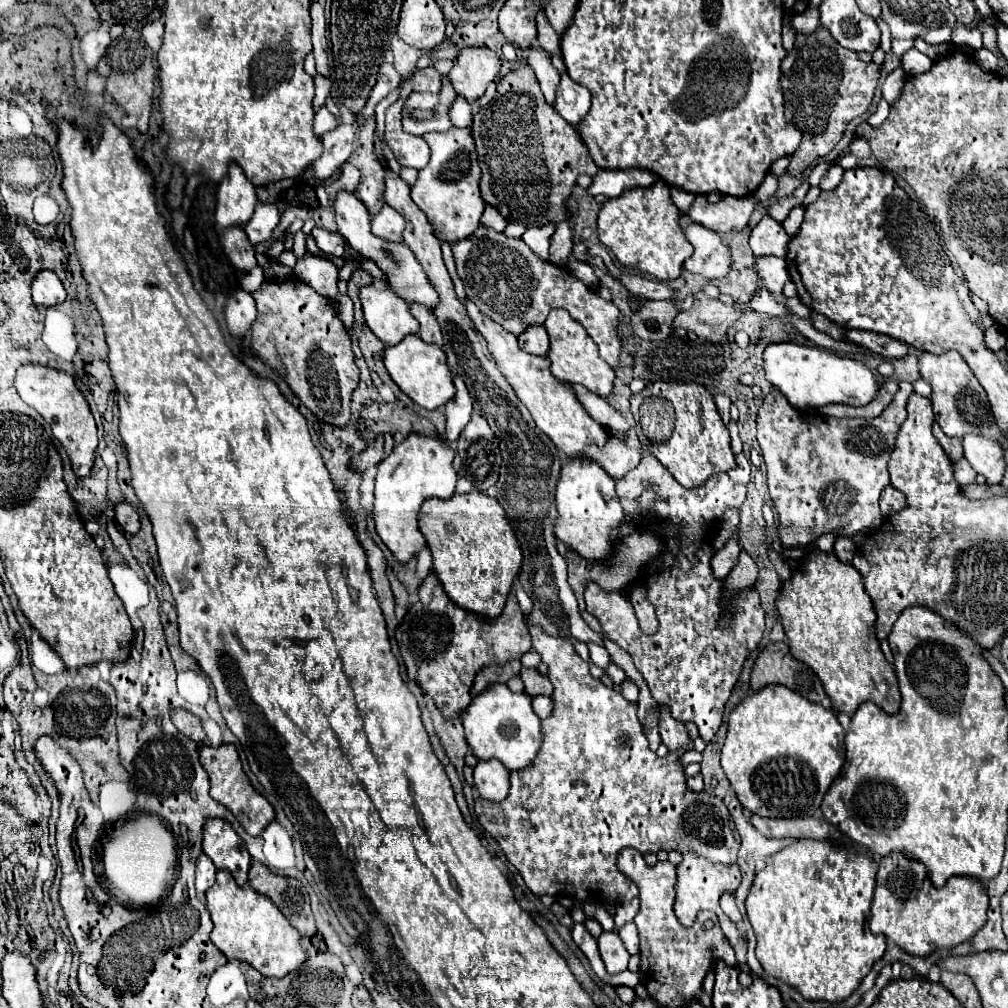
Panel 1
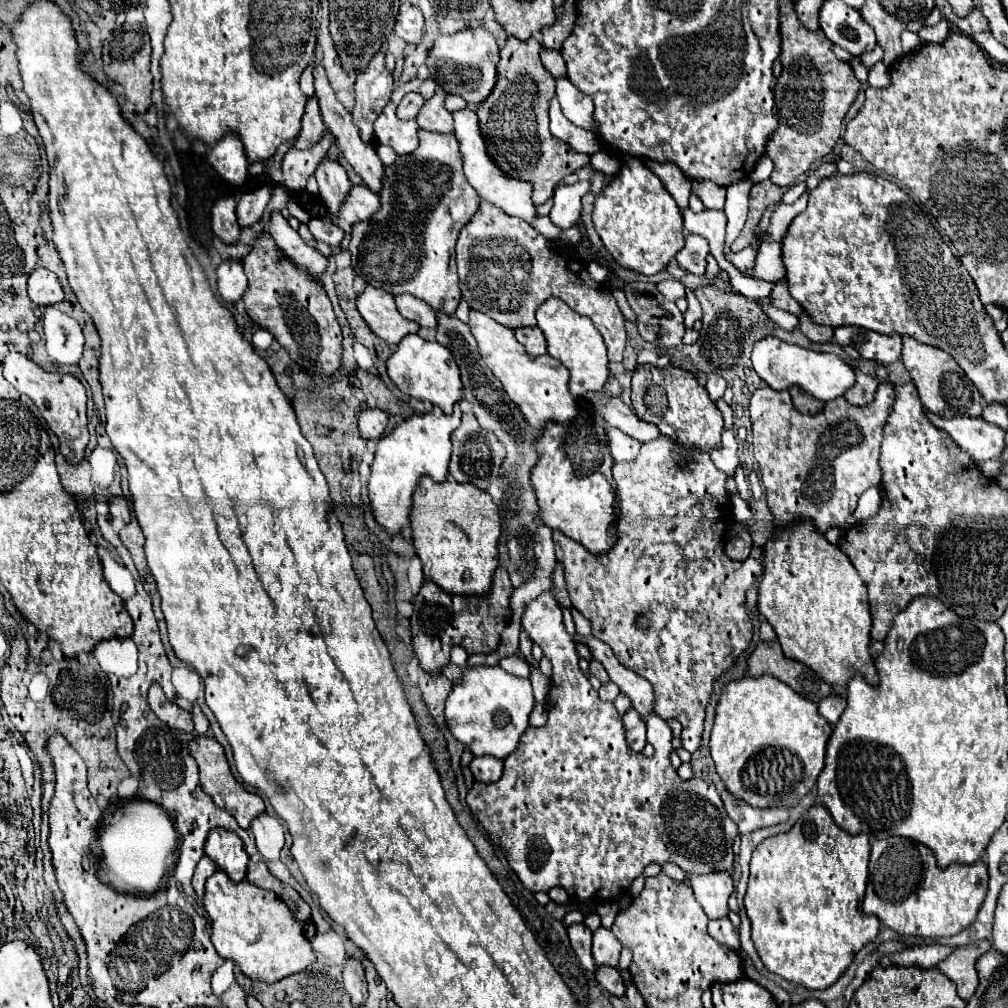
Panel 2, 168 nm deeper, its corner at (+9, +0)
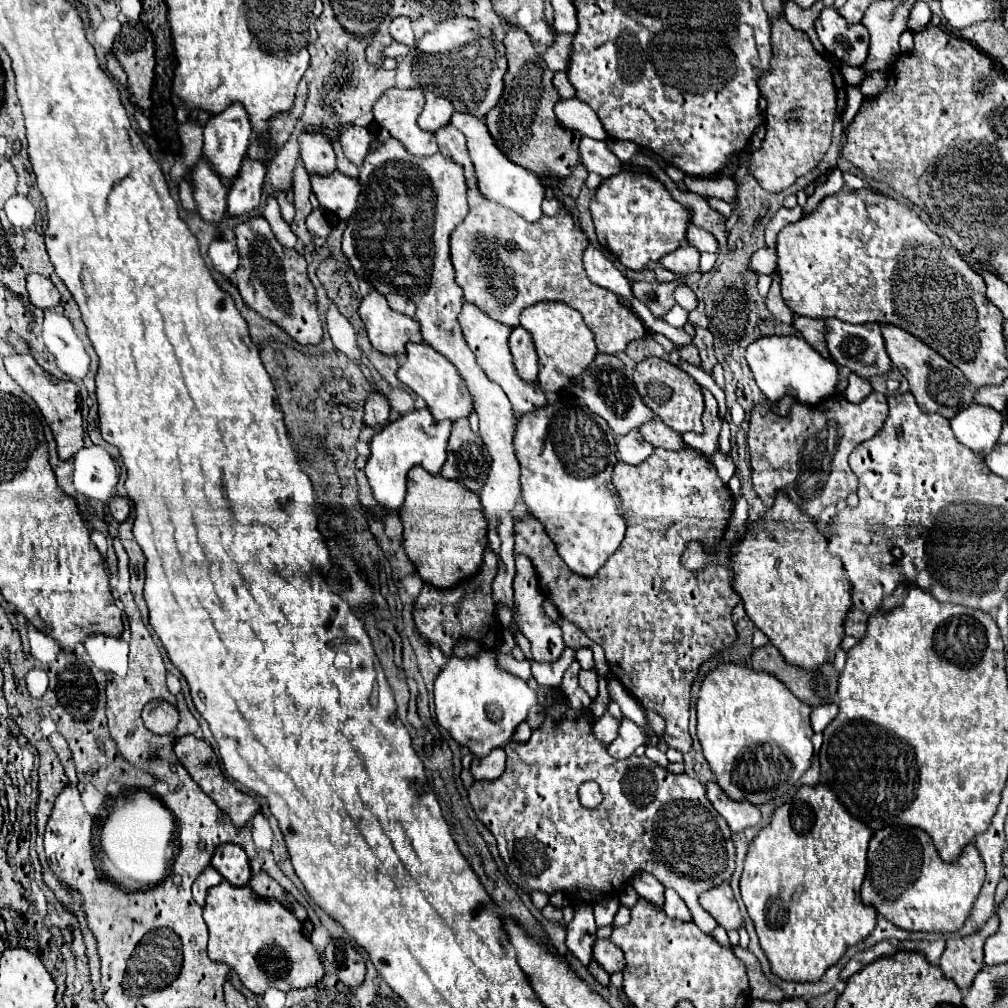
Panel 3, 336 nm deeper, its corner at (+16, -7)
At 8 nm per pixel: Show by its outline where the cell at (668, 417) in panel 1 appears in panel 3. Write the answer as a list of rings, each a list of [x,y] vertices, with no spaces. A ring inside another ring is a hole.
[[[646,358],[642,362],[636,364],[634,370],[634,382],[636,388],[640,390],[640,396],[644,398],[644,402],[648,402],[648,406],[652,406],[652,410],[656,412],[656,416],[662,422],[668,422],[668,426],[672,426],[672,430],[678,430],[680,434],[692,430],[692,432],[702,432],[702,412],[704,412],[704,394],[700,384],[682,368],[670,364],[664,358]]]

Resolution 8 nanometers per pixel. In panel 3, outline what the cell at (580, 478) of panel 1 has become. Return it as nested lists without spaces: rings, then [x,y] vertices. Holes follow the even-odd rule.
[[[556,402],[556,404],[546,404],[542,406],[540,410],[534,410],[534,412],[528,412],[528,414],[522,414],[516,422],[516,434],[514,434],[514,450],[516,450],[516,458],[520,462],[520,484],[522,484],[522,498],[528,506],[528,512],[532,516],[536,516],[542,524],[544,524],[544,530],[546,534],[552,538],[552,542],[556,544],[556,552],[558,556],[568,564],[570,570],[574,570],[576,574],[580,576],[594,576],[598,572],[598,568],[616,552],[616,548],[620,546],[622,538],[624,538],[624,518],[622,518],[622,512],[620,512],[620,506],[618,506],[618,500],[616,500],[616,494],[614,490],[608,486],[610,484],[610,474],[612,474],[612,468],[614,464],[618,462],[616,460],[616,440],[614,440],[614,432],[610,430],[610,426],[598,416],[594,414],[592,410],[588,410],[586,406],[566,406],[564,402]]]

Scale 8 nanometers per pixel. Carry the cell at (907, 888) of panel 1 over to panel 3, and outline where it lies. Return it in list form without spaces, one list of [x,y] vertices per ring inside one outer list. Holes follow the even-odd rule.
[[[912,826],[880,828],[870,840],[862,898],[894,926],[908,932],[956,932],[968,918],[986,874],[976,844],[966,844],[960,854],[956,862],[944,862],[924,830]]]

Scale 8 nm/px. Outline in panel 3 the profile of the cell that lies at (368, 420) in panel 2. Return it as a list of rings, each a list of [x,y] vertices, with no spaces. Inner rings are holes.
[[[378,390],[370,392],[366,398],[366,414],[364,414],[364,422],[370,426],[382,426],[388,422],[388,414],[390,414],[390,404],[388,398],[384,394],[380,394]]]

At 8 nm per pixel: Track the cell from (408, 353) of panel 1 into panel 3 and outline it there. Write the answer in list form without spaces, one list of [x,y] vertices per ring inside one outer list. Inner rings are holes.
[[[410,342],[406,350],[408,350],[406,352],[408,360],[398,370],[398,378],[402,380],[402,384],[412,388],[416,396],[422,396],[426,400],[426,406],[430,408],[430,414],[436,420],[448,418],[454,422],[458,418],[468,418],[472,412],[472,398],[468,390],[464,390],[464,380],[460,378],[456,366],[448,358],[440,356],[440,352],[432,350],[432,346],[428,346],[426,342],[420,342],[420,344]]]

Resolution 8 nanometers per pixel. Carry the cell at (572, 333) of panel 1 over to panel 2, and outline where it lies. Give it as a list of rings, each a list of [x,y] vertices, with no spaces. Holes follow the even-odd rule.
[[[549,299],[537,309],[537,327],[543,331],[547,339],[547,353],[553,359],[559,359],[571,373],[569,389],[575,397],[581,397],[587,391],[603,391],[607,379],[609,379],[609,367],[607,367],[607,349],[599,335],[599,331],[593,327],[591,319],[577,315],[571,311],[561,299]]]

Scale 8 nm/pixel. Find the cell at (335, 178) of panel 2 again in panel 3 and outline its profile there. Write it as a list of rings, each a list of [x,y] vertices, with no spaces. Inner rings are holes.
[[[304,130],[298,136],[300,156],[308,172],[328,174],[336,168],[336,156],[330,140],[320,130]]]

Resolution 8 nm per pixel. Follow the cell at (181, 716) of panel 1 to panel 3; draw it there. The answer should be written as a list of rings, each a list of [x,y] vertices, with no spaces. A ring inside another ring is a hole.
[[[152,700],[142,710],[144,726],[154,734],[168,734],[178,724],[178,710],[166,700]]]

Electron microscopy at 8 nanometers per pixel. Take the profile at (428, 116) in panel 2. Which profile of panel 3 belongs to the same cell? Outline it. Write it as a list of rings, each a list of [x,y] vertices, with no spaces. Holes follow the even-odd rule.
[[[448,124],[440,130],[436,130],[436,138],[438,138],[440,152],[464,168],[466,186],[468,186],[470,212],[464,218],[464,222],[460,226],[456,226],[456,230],[450,236],[450,258],[452,258],[454,272],[456,272],[456,284],[464,290],[464,298],[468,302],[476,304],[488,316],[496,318],[498,322],[504,322],[510,328],[516,328],[520,324],[518,316],[526,306],[532,306],[540,300],[566,302],[568,306],[572,306],[574,310],[578,310],[582,314],[586,326],[594,332],[598,350],[606,352],[606,354],[620,354],[626,350],[626,346],[632,340],[638,340],[644,336],[646,330],[644,330],[640,318],[636,314],[632,314],[632,310],[628,306],[624,306],[614,292],[590,282],[590,278],[586,276],[586,270],[582,266],[582,254],[584,254],[586,246],[590,244],[590,240],[588,240],[586,232],[574,222],[572,212],[566,206],[562,208],[560,216],[552,216],[552,218],[542,216],[538,222],[526,222],[514,210],[504,208],[498,202],[492,202],[480,194],[480,190],[476,186],[474,166],[468,156],[468,148],[466,148],[466,138],[460,130],[456,130],[452,124]]]

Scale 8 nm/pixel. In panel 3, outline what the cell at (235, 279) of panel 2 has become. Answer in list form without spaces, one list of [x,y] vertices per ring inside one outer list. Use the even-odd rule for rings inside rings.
[[[220,236],[214,238],[208,246],[208,256],[220,274],[224,274],[226,278],[232,278],[238,266],[236,238],[220,238]]]

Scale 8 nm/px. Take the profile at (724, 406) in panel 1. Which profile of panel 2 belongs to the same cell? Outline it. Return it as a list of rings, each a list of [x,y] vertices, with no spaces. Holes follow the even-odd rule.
[[[710,374],[709,379],[707,379],[707,383],[705,383],[705,389],[707,389],[707,393],[711,395],[711,399],[713,401],[717,401],[719,397],[723,397],[723,391],[725,391],[725,381],[721,379],[721,377],[717,377],[717,374]]]

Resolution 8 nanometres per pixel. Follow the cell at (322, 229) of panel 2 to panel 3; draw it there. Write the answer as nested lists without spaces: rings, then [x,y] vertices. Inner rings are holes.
[[[322,208],[312,210],[312,212],[308,214],[306,226],[308,226],[310,234],[316,234],[316,236],[322,236],[322,238],[326,238],[326,236],[330,234],[330,226],[328,226],[328,222],[326,222],[326,218],[324,218],[324,210],[322,210]]]

